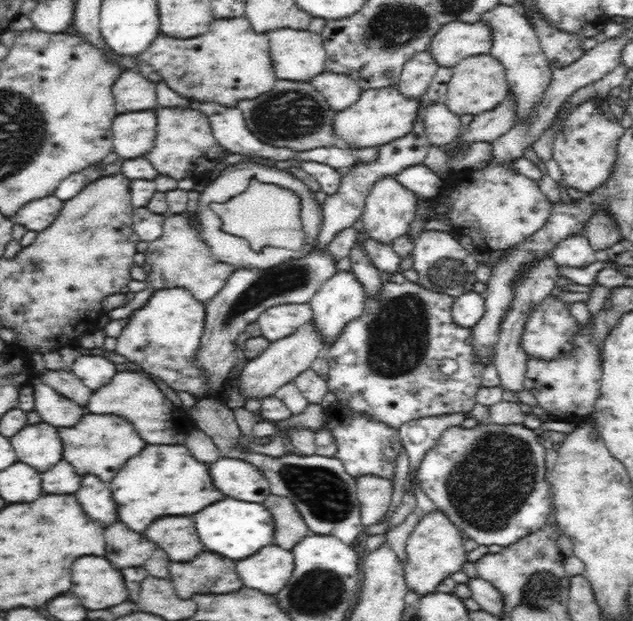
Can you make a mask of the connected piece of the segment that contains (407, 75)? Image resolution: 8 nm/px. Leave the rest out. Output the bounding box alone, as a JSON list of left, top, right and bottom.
[396,50,438,98]

